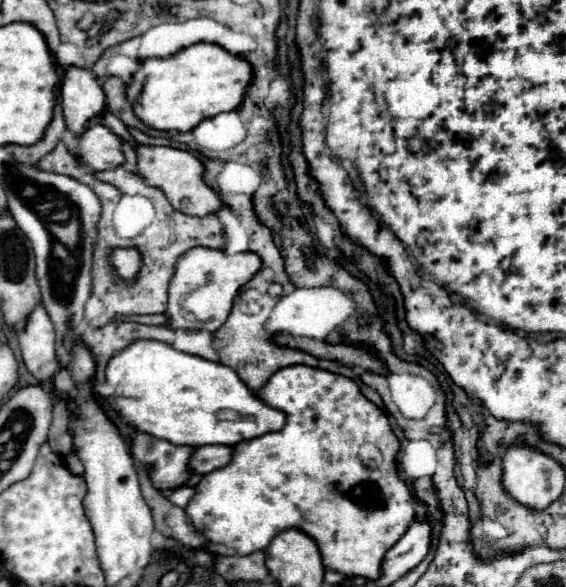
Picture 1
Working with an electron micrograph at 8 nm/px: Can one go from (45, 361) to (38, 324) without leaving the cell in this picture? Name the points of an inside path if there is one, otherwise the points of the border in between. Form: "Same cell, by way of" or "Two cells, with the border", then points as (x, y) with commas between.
Same cell, by way of (41, 343)

